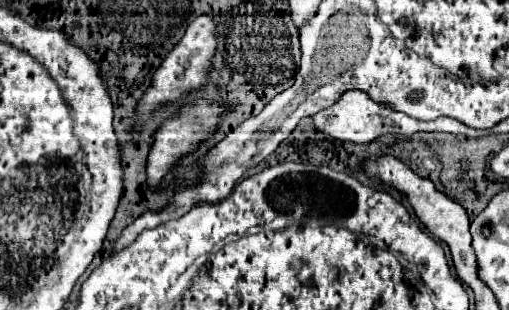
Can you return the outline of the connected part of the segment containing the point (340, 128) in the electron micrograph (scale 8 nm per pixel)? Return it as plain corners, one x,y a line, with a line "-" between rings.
348,91
346,95
342,95
342,99
334,107
320,111
312,119
322,133
326,133
338,141
352,141
352,143
372,143
374,139
388,135
388,133
412,135
418,131
442,131
442,133
454,133
454,135
464,135
464,137
484,137
486,135
484,131
474,131
470,127
462,127
456,119
442,117
442,119
426,123
426,121
410,119
408,115
398,115
396,111
390,111
388,107
374,105
374,101
370,101
368,95
362,95
362,91

